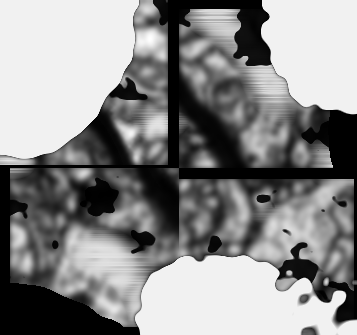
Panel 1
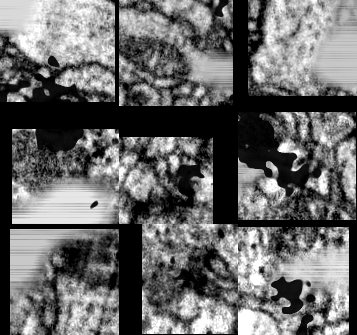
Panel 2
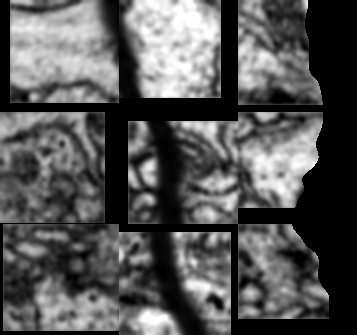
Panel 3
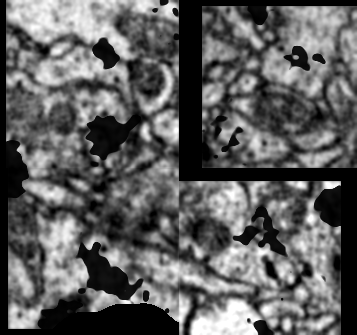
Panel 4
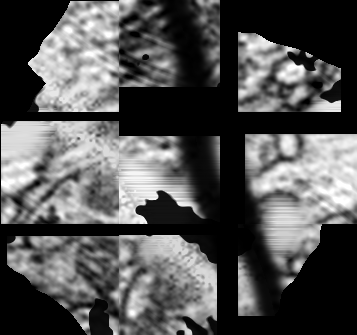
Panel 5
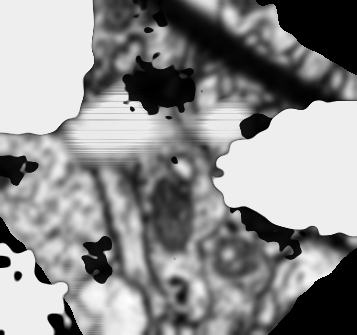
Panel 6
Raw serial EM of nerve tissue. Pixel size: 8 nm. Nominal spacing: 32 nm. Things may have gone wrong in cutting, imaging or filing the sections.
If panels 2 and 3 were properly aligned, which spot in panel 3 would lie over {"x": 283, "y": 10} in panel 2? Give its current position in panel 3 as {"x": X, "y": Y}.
{"x": 146, "y": 35}

